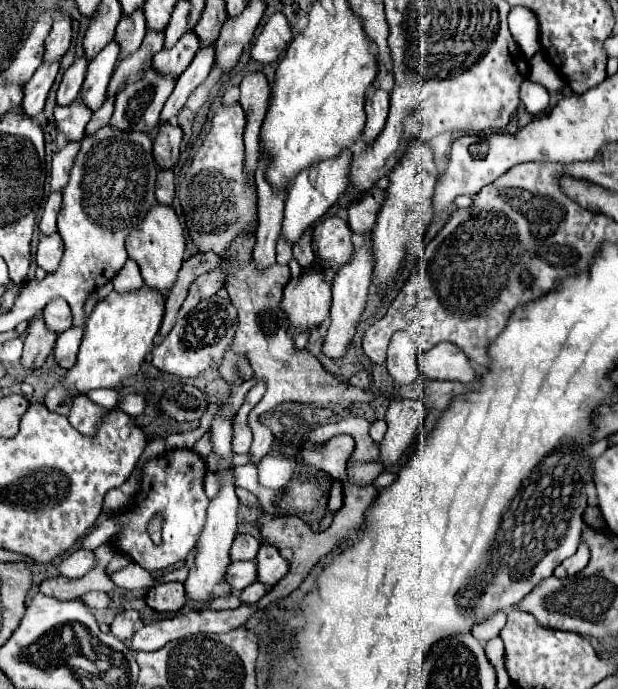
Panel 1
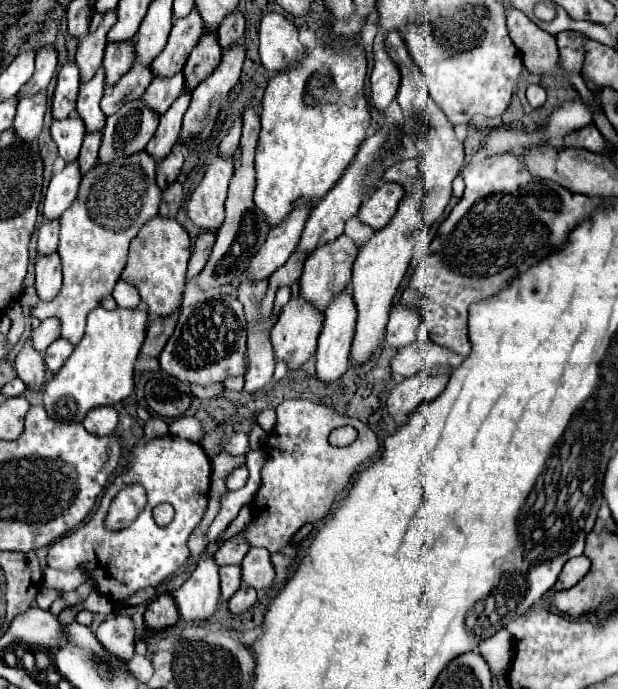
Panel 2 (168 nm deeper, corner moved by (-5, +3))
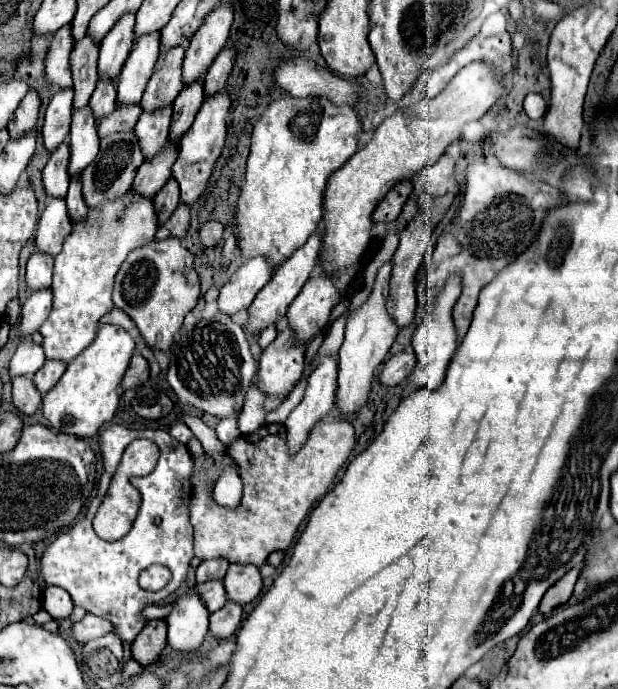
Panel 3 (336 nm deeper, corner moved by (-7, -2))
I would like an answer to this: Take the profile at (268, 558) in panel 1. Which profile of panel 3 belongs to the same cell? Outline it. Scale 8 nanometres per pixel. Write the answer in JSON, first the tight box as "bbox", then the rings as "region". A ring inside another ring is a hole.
{"bbox":[224,564,262,604],"region":[[[230,564],[226,576],[224,576],[224,588],[230,600],[238,604],[252,602],[262,592],[262,576],[258,566],[238,566]]]}

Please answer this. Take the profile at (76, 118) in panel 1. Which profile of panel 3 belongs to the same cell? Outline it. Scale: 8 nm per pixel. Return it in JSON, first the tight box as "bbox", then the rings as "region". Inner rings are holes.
{"bbox":[42,142,70,196],"region":[[[62,142],[50,156],[44,172],[42,172],[46,194],[50,196],[66,196],[70,178],[68,178],[68,144]]]}

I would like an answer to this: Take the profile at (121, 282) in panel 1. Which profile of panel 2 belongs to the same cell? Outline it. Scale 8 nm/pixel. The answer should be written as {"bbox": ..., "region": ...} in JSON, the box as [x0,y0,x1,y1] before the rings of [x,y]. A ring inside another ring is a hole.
{"bbox":[112,281,140,309],"region":[[[126,281],[116,283],[112,297],[116,299],[118,307],[122,307],[122,309],[138,309],[138,305],[140,305],[140,297],[138,297],[136,287]]]}

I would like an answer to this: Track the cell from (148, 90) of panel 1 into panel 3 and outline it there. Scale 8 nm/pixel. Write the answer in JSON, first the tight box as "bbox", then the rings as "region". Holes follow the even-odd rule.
{"bbox":[82,130,144,208],"region":[[[134,130],[122,132],[122,134],[108,134],[100,140],[100,154],[96,160],[82,170],[82,194],[88,208],[100,206],[104,200],[112,200],[116,196],[122,196],[134,182],[136,170],[144,162],[144,154],[140,150],[140,142],[134,134]]]}

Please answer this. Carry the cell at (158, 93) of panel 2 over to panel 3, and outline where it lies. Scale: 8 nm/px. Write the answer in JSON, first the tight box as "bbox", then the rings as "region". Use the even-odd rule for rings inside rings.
{"bbox":[134,104,172,160],"region":[[[166,104],[154,112],[140,114],[134,132],[140,140],[146,160],[152,158],[160,150],[160,146],[164,146],[168,142],[170,122],[172,122],[172,104]]]}

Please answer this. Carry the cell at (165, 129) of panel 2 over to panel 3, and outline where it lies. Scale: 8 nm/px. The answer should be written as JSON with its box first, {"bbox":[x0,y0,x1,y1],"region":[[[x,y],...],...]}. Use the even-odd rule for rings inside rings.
{"bbox":[132,140,178,198],"region":[[[168,140],[166,146],[154,158],[146,160],[140,166],[140,170],[138,170],[136,178],[134,178],[132,188],[136,192],[152,198],[168,182],[176,156],[178,156],[178,146],[176,146],[176,142]]]}

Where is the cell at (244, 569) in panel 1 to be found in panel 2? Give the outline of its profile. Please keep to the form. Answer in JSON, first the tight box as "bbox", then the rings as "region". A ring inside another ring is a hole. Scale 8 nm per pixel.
{"bbox":[220,565,240,601],"region":[[[226,565],[226,567],[220,567],[220,597],[224,601],[228,601],[230,595],[234,595],[240,587],[240,569],[238,565]]]}

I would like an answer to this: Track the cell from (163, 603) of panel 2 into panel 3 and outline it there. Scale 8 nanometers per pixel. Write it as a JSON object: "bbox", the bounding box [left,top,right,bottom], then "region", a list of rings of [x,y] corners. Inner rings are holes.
{"bbox":[132,620,168,666],"region":[[[150,620],[142,628],[142,632],[132,642],[132,658],[138,660],[142,666],[148,666],[158,660],[160,652],[166,648],[166,634],[168,624],[166,620]]]}

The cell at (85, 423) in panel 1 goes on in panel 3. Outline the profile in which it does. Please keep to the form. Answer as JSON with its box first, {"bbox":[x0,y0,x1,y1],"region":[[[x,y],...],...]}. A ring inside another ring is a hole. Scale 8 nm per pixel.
{"bbox":[40,424,194,642],"region":[[[110,424],[100,432],[100,450],[104,456],[104,474],[98,484],[98,494],[88,502],[84,518],[80,518],[70,530],[58,534],[56,540],[48,544],[46,552],[42,554],[40,568],[46,584],[64,588],[76,606],[86,608],[90,614],[108,618],[116,626],[114,632],[124,642],[132,642],[146,624],[146,620],[140,616],[140,610],[146,604],[158,604],[174,594],[184,582],[190,560],[194,558],[194,530],[188,518],[188,502],[192,500],[192,456],[188,446],[174,440],[166,430],[130,430],[120,424]],[[138,438],[148,438],[158,444],[160,460],[148,476],[132,478],[132,486],[136,486],[144,496],[132,530],[122,540],[106,542],[92,530],[92,518],[108,492],[126,446]],[[158,516],[162,518],[160,526],[154,524],[154,518]],[[152,564],[162,564],[172,572],[172,580],[158,592],[142,590],[138,584],[140,572]]]}

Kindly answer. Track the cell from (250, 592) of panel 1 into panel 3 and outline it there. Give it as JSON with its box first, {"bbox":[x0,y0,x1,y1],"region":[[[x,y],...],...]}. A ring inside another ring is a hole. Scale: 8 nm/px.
{"bbox":[210,602,242,638],"region":[[[226,602],[224,608],[210,614],[210,632],[218,638],[230,638],[242,620],[242,606],[238,602]]]}

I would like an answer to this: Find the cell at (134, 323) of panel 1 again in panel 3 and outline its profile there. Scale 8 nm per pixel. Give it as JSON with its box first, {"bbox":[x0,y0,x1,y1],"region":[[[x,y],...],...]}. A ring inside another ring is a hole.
{"bbox":[42,324,134,438],"region":[[[102,324],[94,342],[80,352],[66,368],[58,384],[44,394],[42,412],[56,432],[92,438],[106,422],[110,422],[120,404],[120,382],[134,354],[134,338],[126,330],[116,330],[112,324]]]}

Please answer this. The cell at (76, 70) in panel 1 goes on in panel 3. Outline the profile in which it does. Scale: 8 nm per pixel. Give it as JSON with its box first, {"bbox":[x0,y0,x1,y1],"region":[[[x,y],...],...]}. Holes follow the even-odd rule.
{"bbox":[42,88,74,152],"region":[[[74,88],[56,90],[46,108],[42,138],[48,152],[52,152],[60,142],[68,138],[68,126],[72,122],[72,112],[74,112],[72,98],[74,98]]]}

